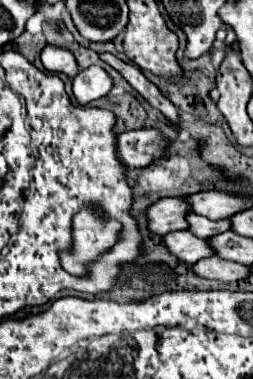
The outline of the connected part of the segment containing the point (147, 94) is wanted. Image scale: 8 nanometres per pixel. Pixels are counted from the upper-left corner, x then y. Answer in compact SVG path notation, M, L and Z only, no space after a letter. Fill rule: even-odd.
M103 53L101 59L103 59L105 63L109 63L113 69L117 69L117 71L127 79L127 83L129 83L151 107L159 109L159 111L167 117L169 123L179 125L179 109L143 75L143 71L141 71L137 65L125 63L123 59L119 59L119 57L111 55L111 53Z

